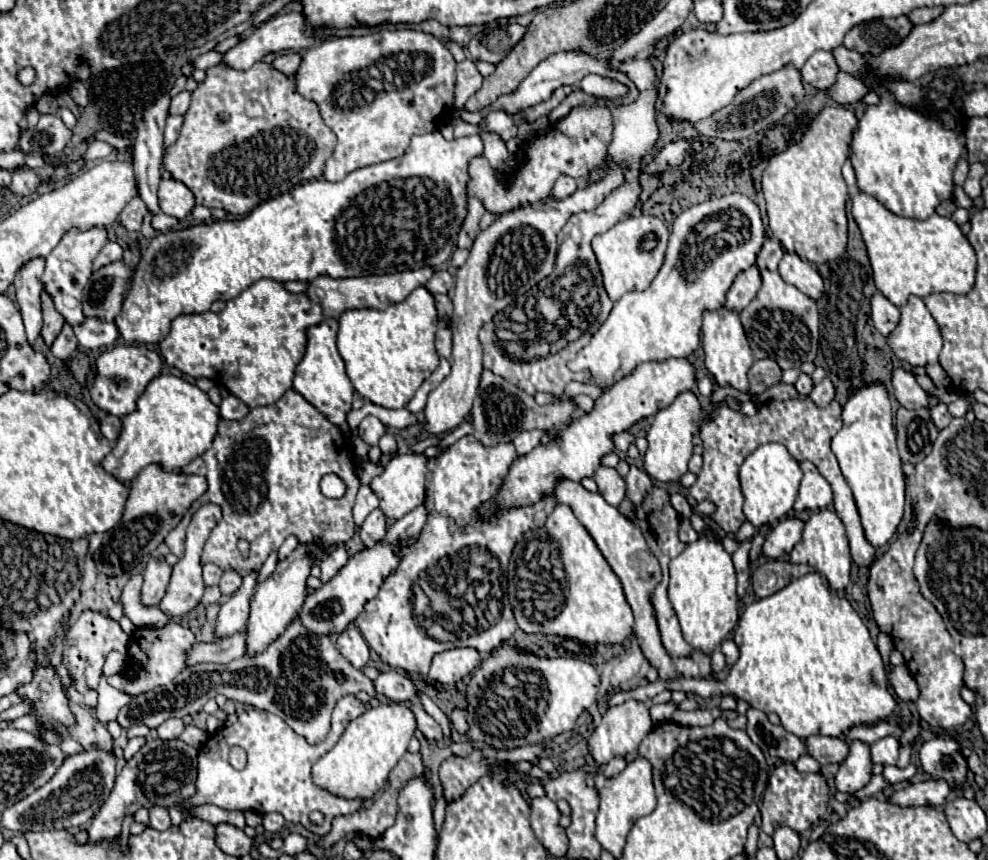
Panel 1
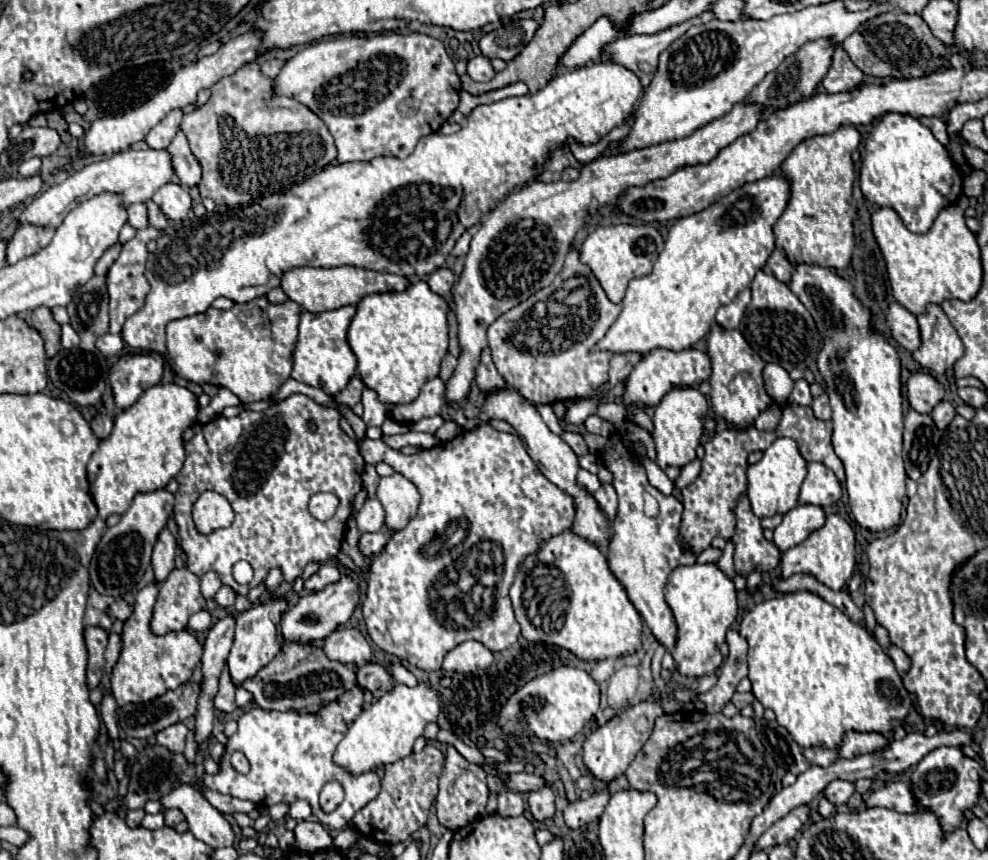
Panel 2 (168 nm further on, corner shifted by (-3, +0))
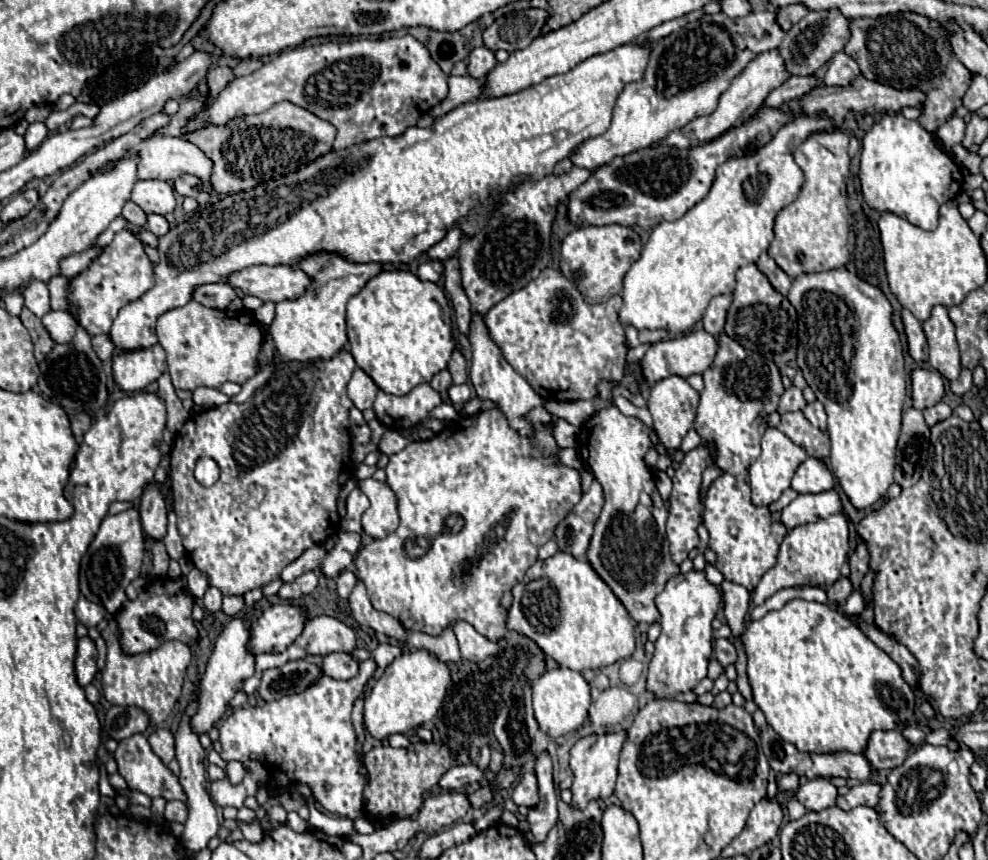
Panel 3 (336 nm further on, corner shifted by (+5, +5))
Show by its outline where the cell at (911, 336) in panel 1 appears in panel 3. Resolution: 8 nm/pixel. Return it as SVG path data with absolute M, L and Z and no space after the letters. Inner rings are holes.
M936 305L932 315L922 323L922 329L928 339L928 365L940 371L948 381L956 379L960 373L960 351L946 307Z

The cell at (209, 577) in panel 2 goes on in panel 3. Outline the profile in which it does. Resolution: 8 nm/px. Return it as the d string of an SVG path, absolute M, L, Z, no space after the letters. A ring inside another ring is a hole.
M192 569L186 579L188 579L188 587L196 599L200 599L206 593L206 589L210 587L206 573L202 573L200 569Z

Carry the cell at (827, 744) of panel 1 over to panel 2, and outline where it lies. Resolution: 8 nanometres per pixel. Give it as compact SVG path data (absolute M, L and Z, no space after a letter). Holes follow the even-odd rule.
M850 732L842 740L840 746L840 758L856 758L862 754L872 754L876 750L882 750L888 746L888 738L882 734L858 734Z

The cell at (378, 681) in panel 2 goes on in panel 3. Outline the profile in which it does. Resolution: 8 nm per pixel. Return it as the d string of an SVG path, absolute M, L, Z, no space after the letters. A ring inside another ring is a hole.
M330 653L322 661L322 671L334 679L350 679L358 675L358 661L350 653Z

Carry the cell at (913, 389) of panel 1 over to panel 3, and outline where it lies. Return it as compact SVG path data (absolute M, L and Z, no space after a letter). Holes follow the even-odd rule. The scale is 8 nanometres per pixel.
M918 367L912 371L910 379L912 379L912 401L916 409L932 407L942 399L944 381L940 373L926 367Z

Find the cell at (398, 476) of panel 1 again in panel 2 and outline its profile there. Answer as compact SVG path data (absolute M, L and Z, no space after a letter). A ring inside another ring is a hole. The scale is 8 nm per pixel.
M402 474L380 478L376 488L376 498L384 506L386 512L384 524L392 532L402 530L410 522L410 518L414 518L420 502L418 488L410 480L402 478Z

